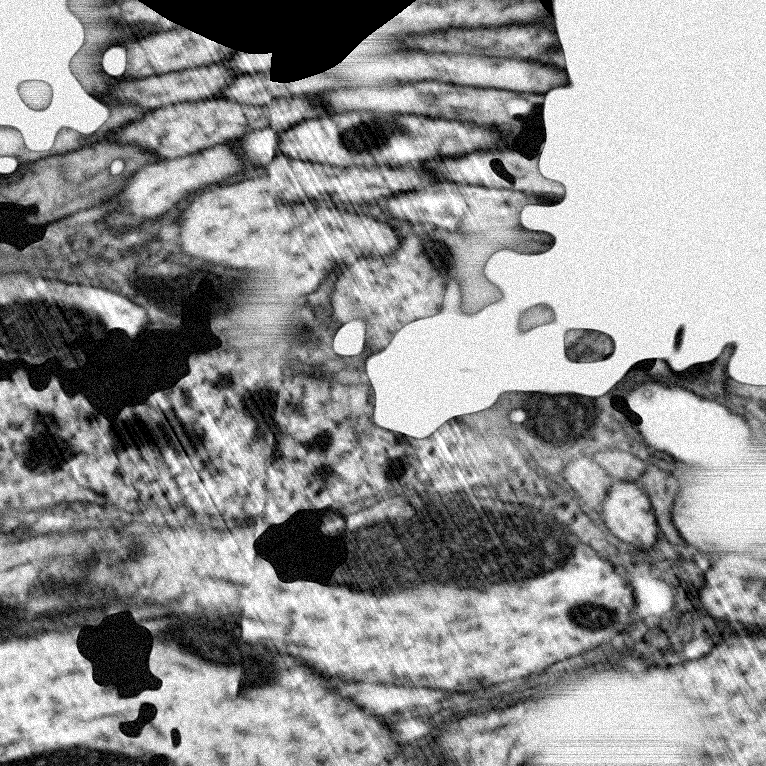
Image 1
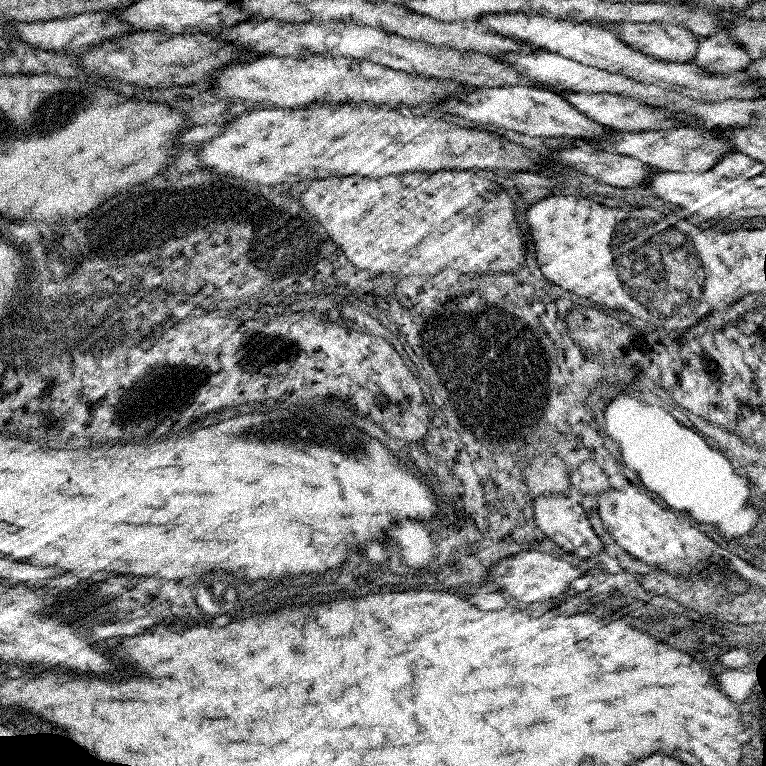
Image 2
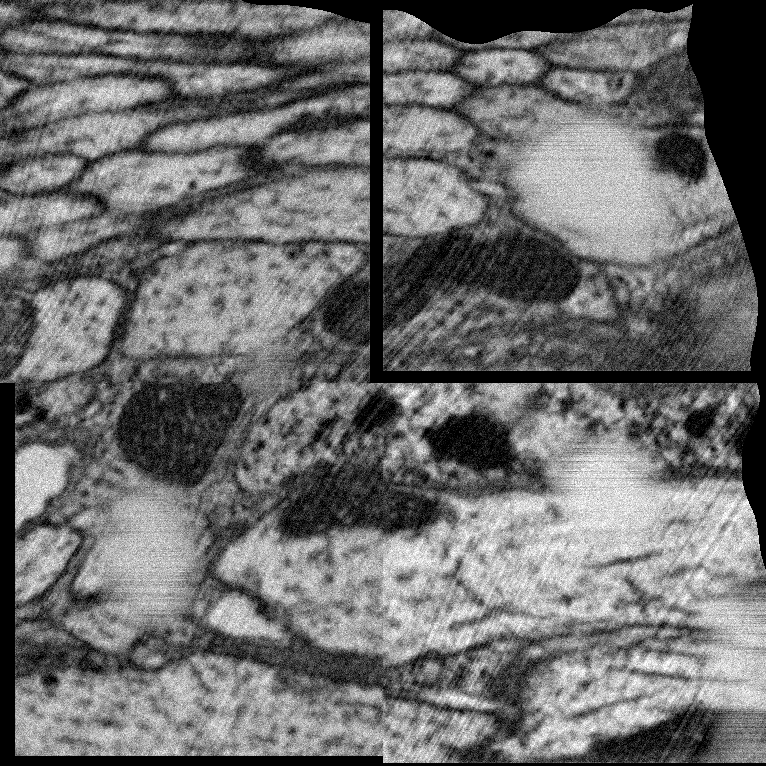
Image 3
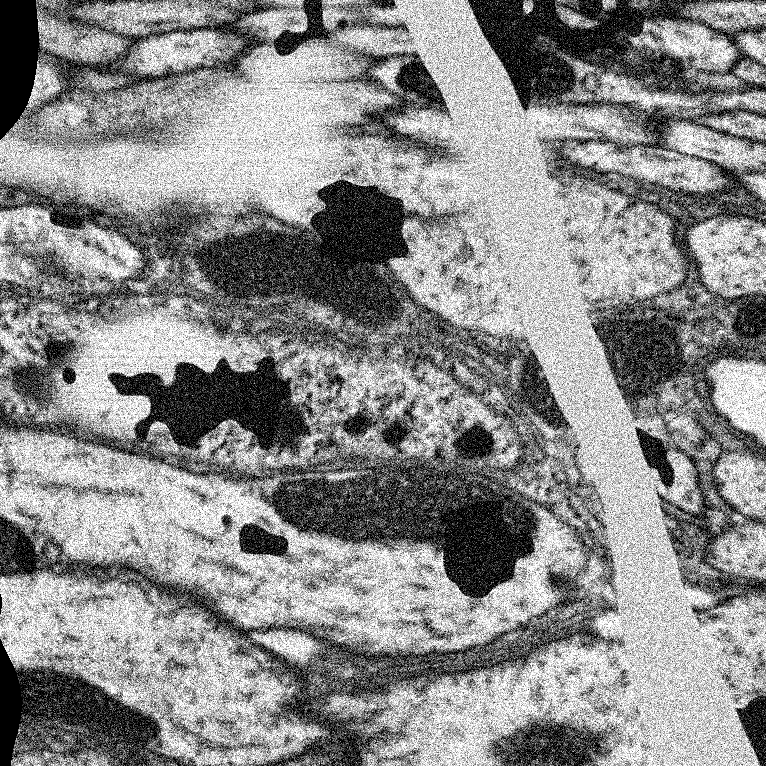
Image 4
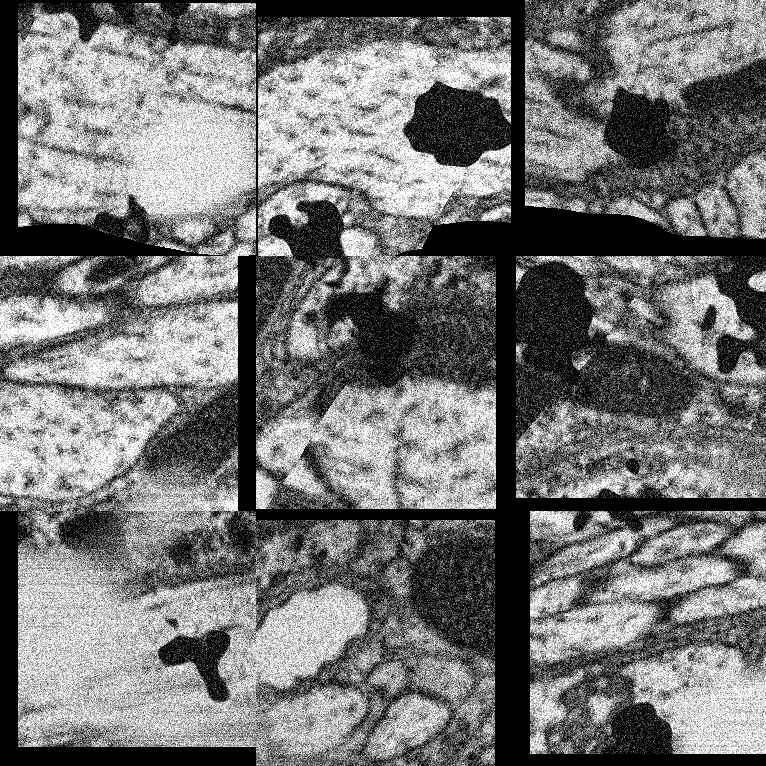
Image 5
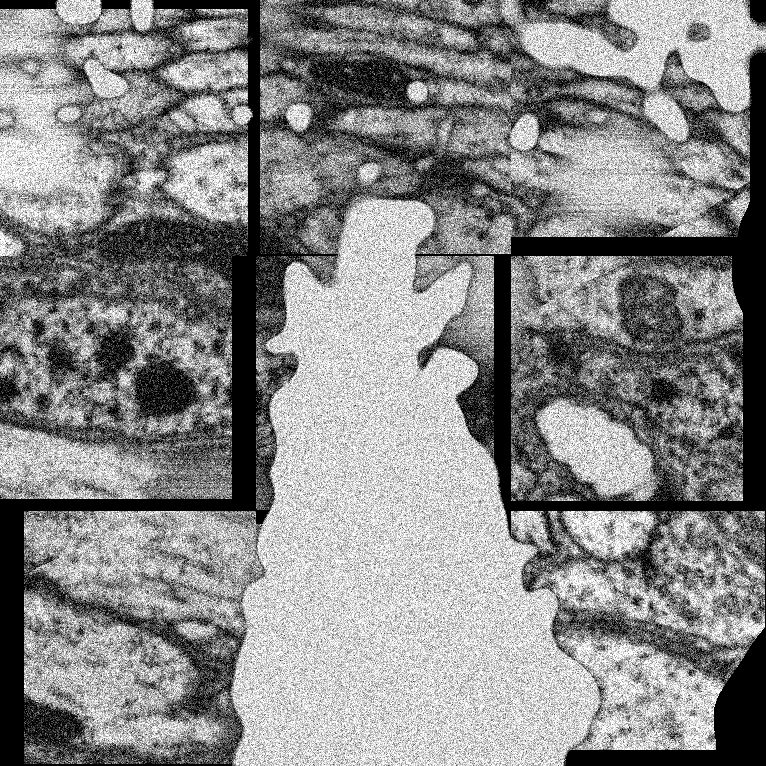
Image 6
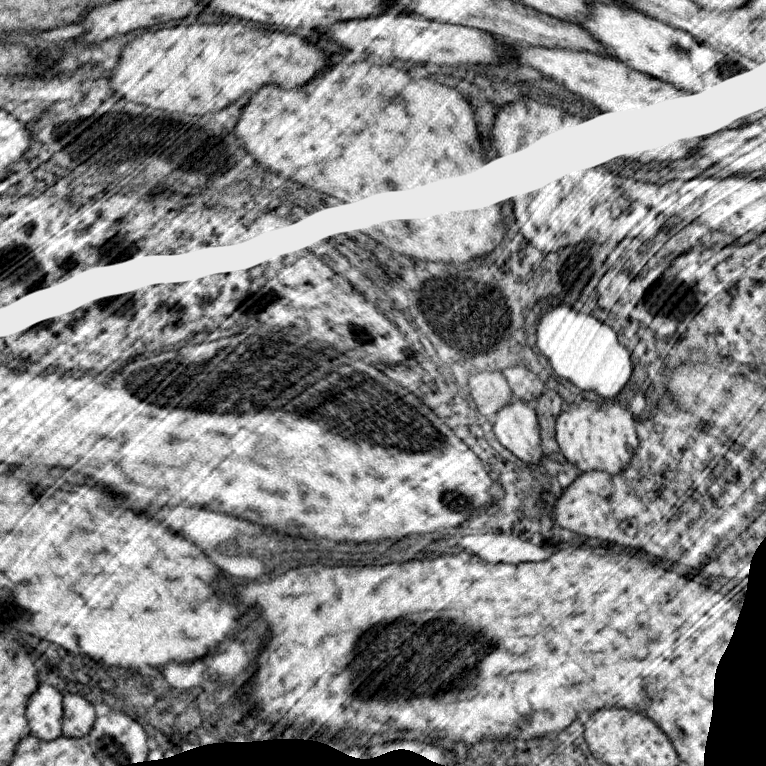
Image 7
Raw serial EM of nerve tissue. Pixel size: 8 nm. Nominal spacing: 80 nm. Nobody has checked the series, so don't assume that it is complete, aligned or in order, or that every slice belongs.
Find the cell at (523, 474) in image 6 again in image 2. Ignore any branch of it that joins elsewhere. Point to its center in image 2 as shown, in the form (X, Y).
(589, 480)

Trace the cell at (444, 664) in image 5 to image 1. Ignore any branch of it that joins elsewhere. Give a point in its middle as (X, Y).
(587, 479)

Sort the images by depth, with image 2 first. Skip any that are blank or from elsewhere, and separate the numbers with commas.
2, 3, 5, 6, 4, 7, 1

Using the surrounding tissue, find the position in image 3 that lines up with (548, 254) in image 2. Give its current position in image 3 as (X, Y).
(94, 340)

